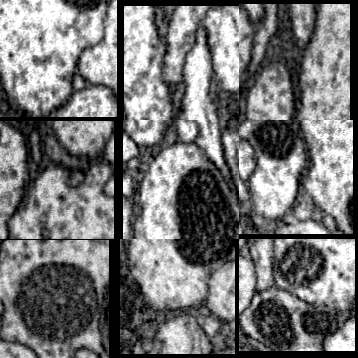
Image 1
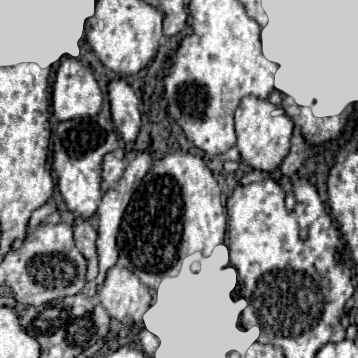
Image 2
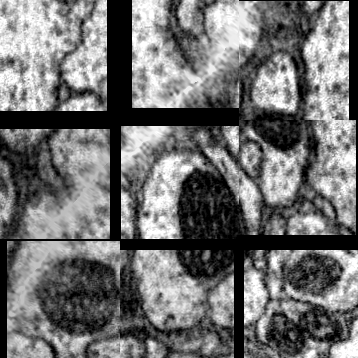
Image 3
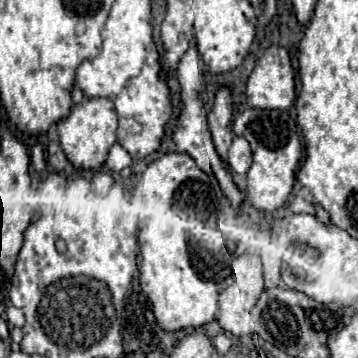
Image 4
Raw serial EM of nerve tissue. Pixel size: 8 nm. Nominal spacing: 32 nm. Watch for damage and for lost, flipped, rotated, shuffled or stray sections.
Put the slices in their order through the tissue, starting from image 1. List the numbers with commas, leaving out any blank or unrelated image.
1, 4, 3, 2

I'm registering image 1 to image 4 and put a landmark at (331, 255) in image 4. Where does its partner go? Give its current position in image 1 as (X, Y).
(336, 257)

